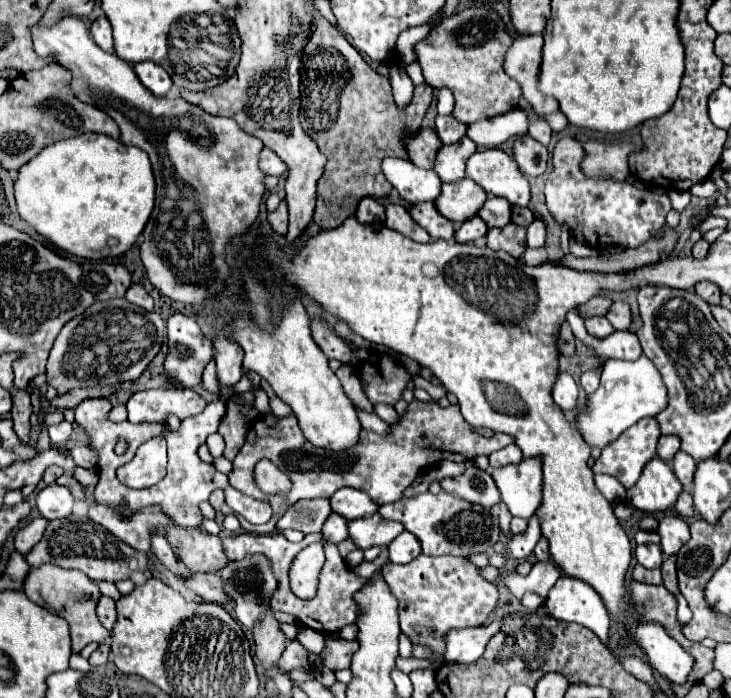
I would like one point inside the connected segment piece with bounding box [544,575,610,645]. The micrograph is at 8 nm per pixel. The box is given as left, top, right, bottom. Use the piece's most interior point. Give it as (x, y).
(570, 600)

